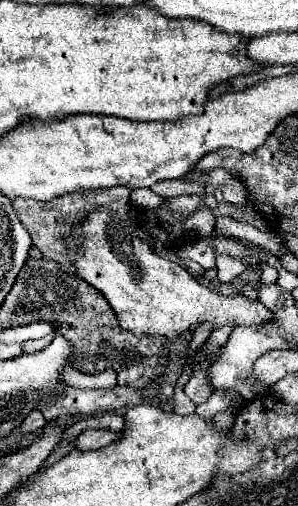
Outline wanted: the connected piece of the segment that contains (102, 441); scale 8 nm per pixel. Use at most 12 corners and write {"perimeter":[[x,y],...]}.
{"perimeter":[[83,430],[77,450],[99,450],[117,440],[121,432]]}

